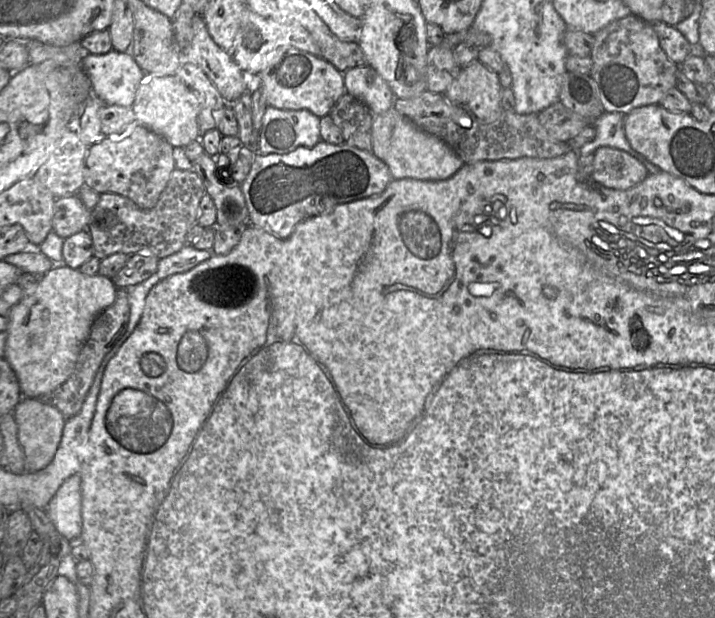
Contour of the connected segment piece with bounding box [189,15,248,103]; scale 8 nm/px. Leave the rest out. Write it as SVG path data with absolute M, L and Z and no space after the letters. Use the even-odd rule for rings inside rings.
M203 15L193 17L192 29L193 39L189 50L189 62L197 64L203 70L227 103L236 100L245 90L248 90L247 75L238 67L231 54L213 40Z

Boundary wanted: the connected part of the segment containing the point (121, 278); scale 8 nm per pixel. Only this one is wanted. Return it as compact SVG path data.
M140 250L124 253L127 255L125 265L110 278L115 286L124 287L138 283L150 277L156 271L159 259L152 251Z

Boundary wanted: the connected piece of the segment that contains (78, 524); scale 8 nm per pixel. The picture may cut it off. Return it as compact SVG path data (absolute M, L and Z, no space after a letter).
M75 474L58 489L46 507L56 531L71 542L80 541L82 533L81 477Z

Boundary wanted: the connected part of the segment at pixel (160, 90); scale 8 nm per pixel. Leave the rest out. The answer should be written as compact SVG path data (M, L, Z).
M176 75L146 79L139 86L131 107L136 120L165 137L173 147L186 147L200 137L197 125L198 100Z

